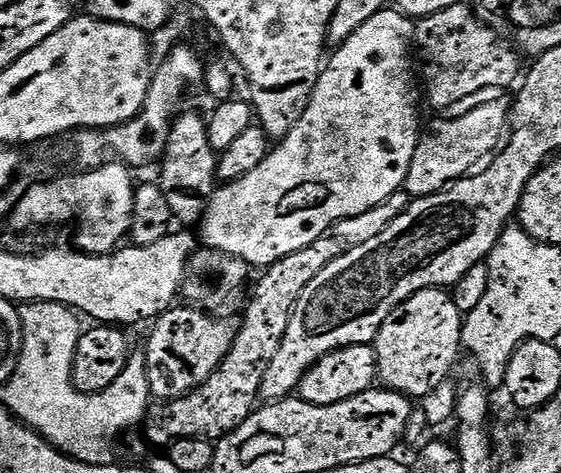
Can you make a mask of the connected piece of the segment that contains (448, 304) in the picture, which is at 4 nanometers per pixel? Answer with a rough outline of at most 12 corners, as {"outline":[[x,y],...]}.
{"outline":[[444,288],[378,330],[380,383],[408,398],[450,379],[463,314]]}

